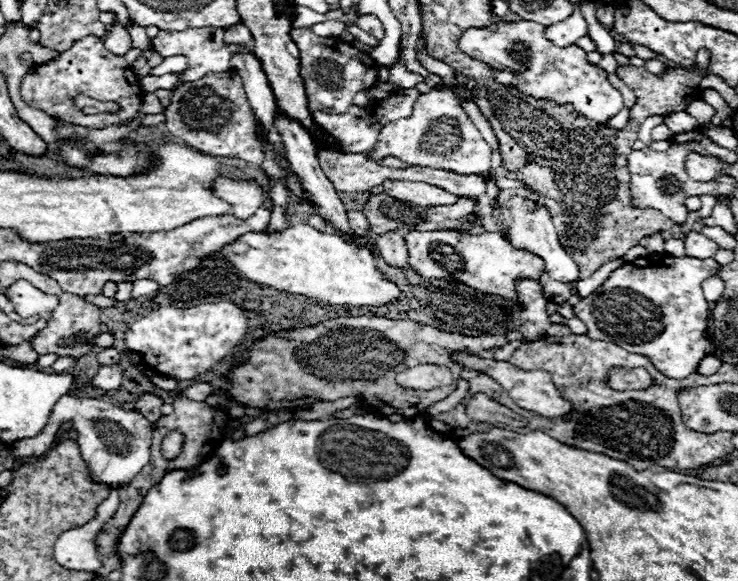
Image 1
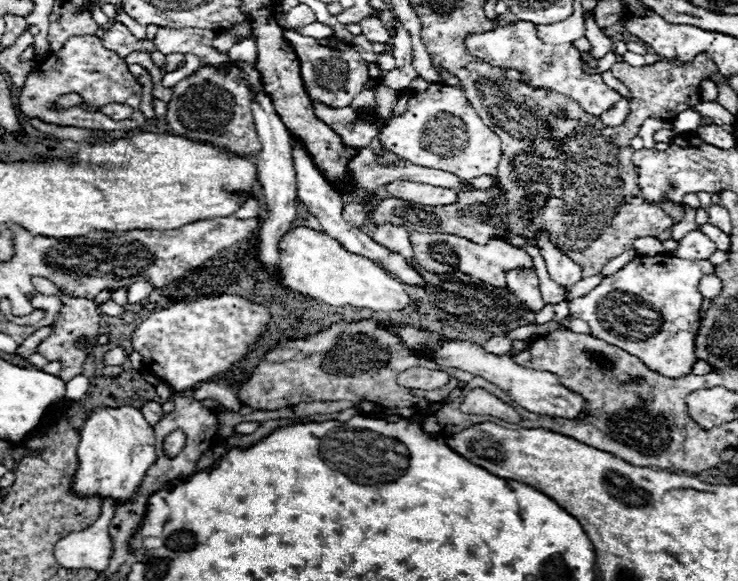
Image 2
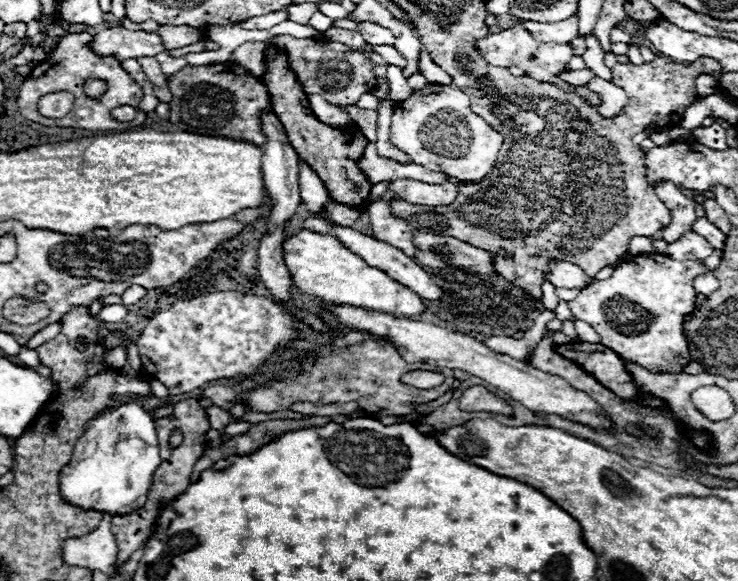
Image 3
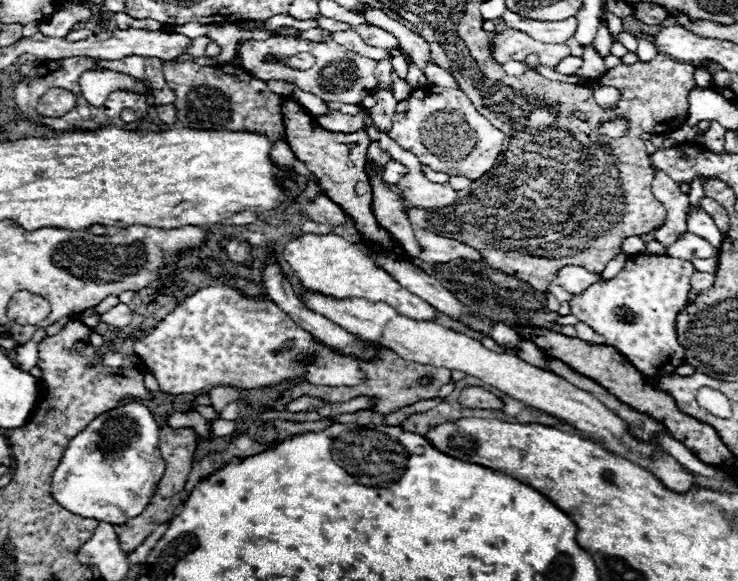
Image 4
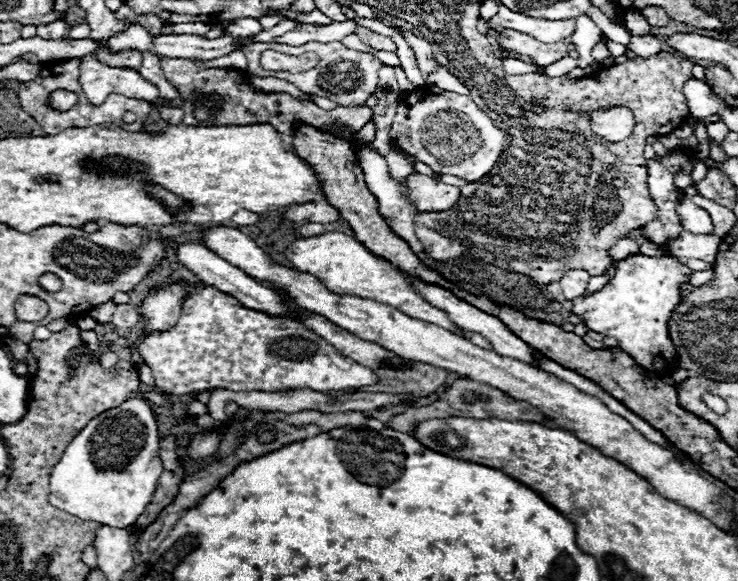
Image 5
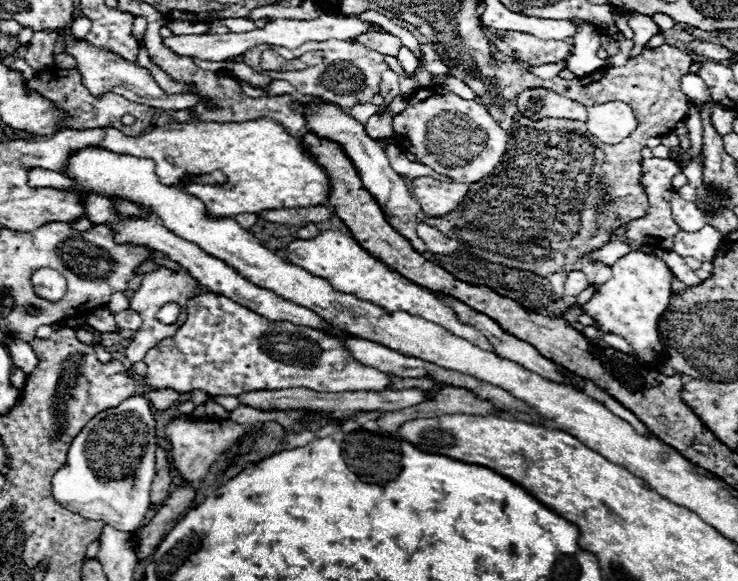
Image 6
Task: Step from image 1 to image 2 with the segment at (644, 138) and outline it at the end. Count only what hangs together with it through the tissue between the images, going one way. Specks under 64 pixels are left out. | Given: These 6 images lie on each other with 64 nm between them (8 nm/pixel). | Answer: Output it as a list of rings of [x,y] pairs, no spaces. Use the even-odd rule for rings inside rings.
[[[648,118],[644,121],[638,134],[643,140],[644,148],[651,149],[654,147],[654,132],[661,129],[672,129],[671,123],[667,120],[656,118]]]

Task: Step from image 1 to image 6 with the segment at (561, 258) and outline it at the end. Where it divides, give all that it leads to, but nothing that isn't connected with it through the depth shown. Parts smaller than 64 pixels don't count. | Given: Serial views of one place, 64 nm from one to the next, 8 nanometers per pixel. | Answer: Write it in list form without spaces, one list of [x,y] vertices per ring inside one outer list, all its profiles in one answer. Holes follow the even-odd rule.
[[[574,270],[574,272],[570,272],[568,278],[566,278],[564,294],[566,294],[566,296],[578,296],[586,286],[588,286],[588,278],[586,278],[586,274],[580,272],[580,270]]]

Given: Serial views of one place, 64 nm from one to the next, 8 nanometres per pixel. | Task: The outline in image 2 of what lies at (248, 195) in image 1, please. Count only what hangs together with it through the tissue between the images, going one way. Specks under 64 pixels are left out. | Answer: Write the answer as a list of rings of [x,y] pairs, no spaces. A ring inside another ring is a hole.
[[[246,196],[246,200],[244,200],[244,204],[236,210],[236,218],[242,218],[242,220],[246,220],[246,218],[256,218],[258,216],[258,212],[260,212],[260,200],[258,198],[254,198],[254,196]]]

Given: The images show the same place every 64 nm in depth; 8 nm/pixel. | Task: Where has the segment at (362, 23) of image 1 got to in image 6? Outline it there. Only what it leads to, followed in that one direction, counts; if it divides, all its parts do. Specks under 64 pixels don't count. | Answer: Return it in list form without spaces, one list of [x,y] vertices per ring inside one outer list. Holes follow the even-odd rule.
[[[364,32],[358,36],[358,42],[380,52],[380,54],[390,54],[390,56],[396,56],[398,54],[398,48],[400,48],[400,40],[392,34],[378,34],[378,32]]]

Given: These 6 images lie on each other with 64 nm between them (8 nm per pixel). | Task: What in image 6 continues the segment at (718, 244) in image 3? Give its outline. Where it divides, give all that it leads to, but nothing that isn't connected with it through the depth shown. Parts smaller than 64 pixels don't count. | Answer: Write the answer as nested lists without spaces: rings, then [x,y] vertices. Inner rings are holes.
[[[678,194],[672,196],[672,216],[684,232],[698,232],[708,224],[706,214],[694,202],[686,202]]]

